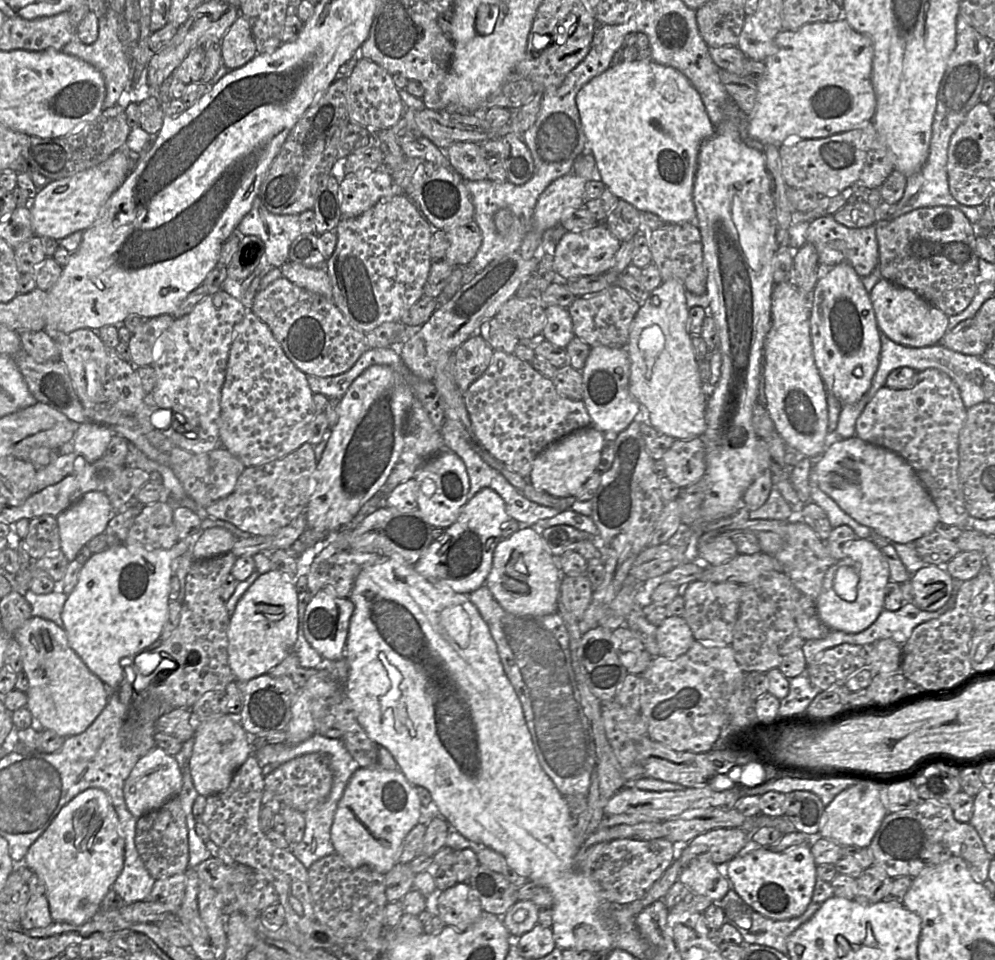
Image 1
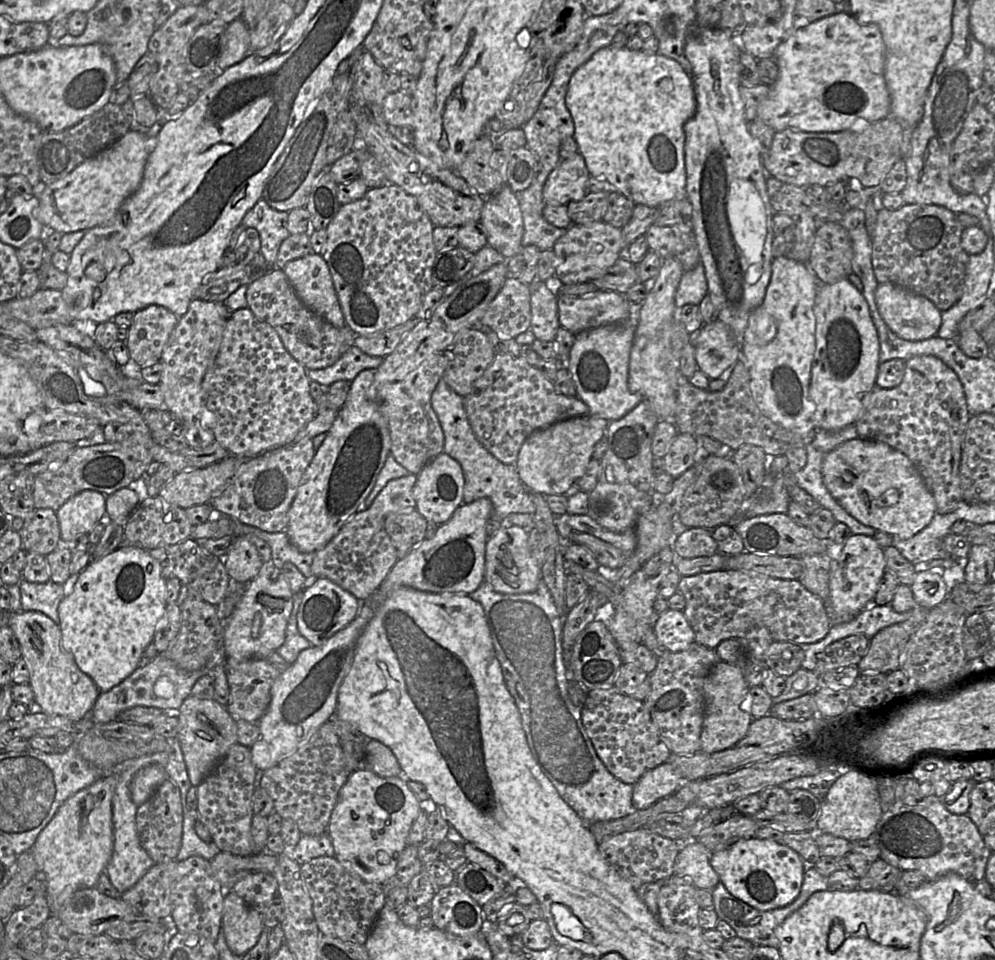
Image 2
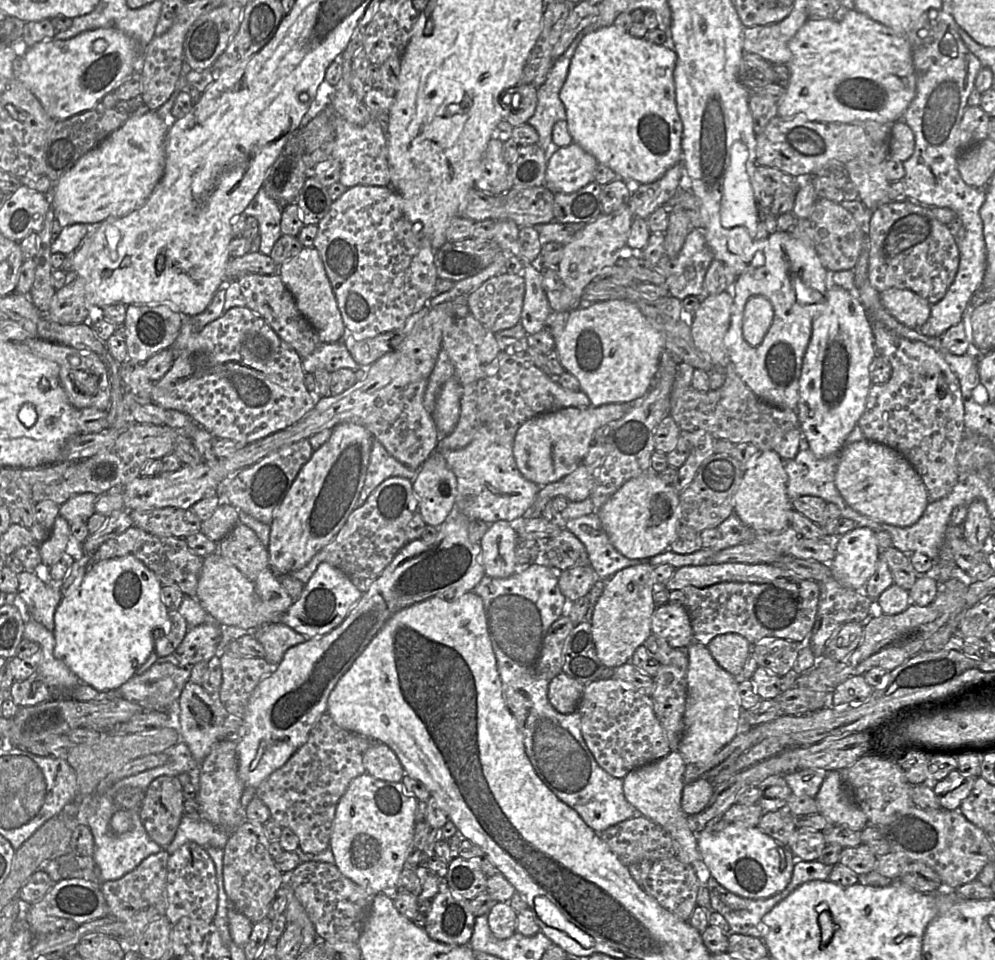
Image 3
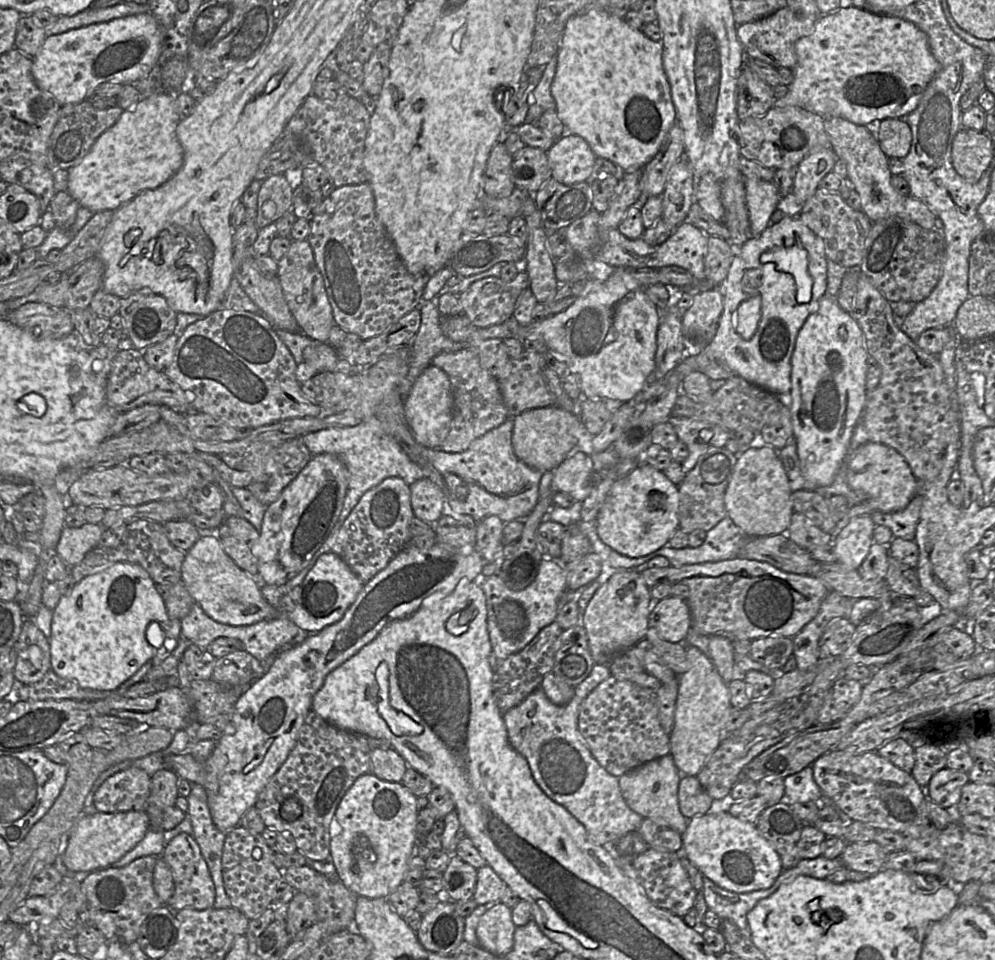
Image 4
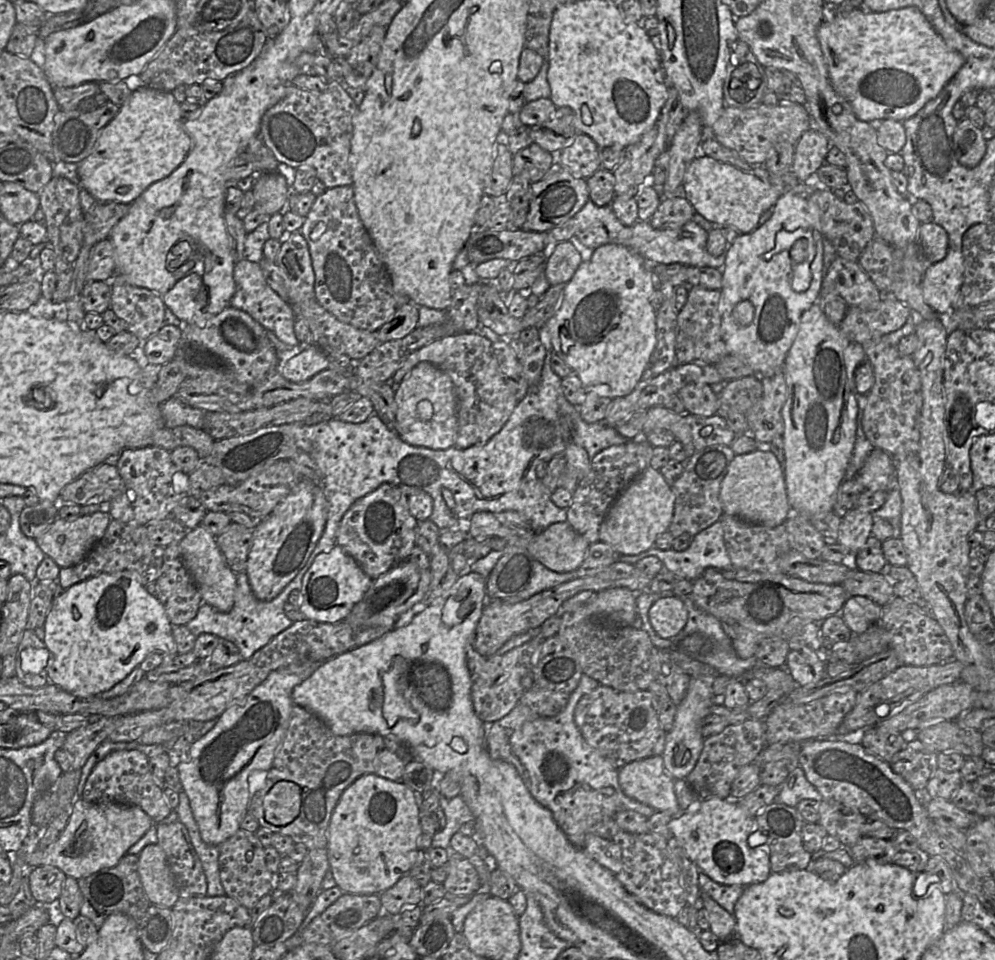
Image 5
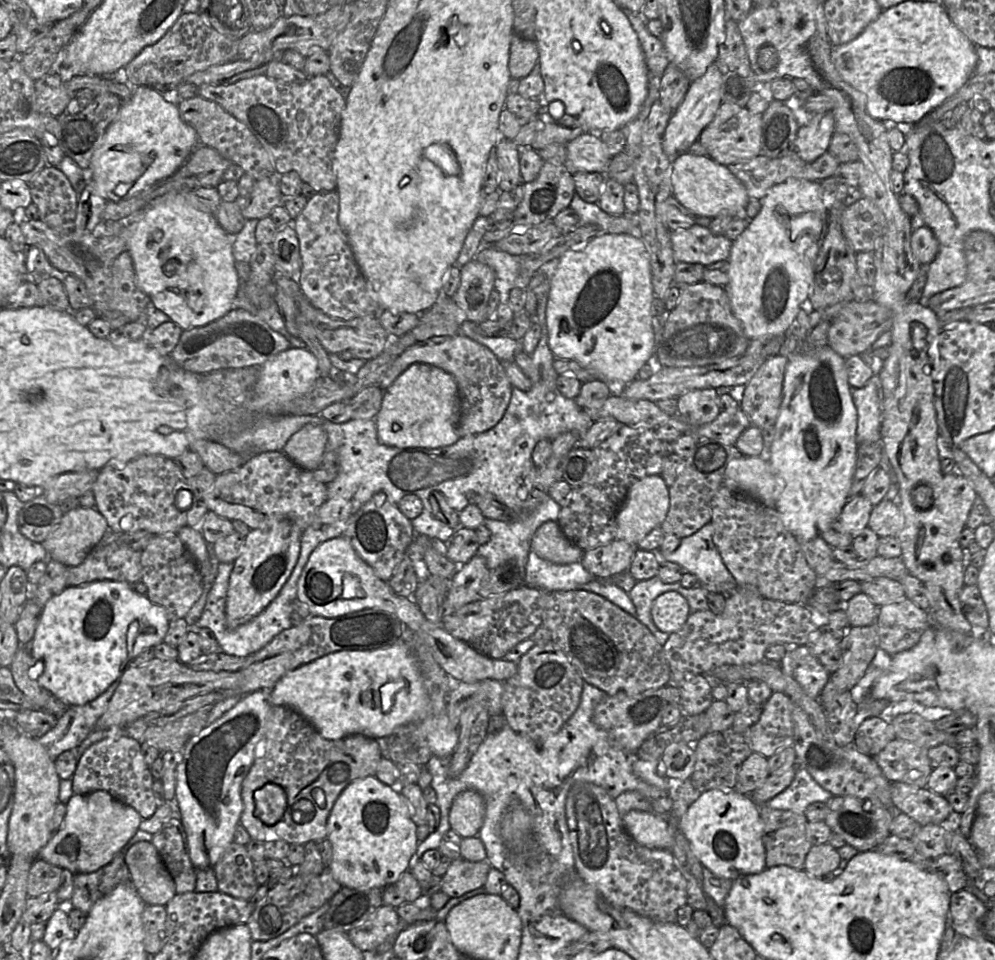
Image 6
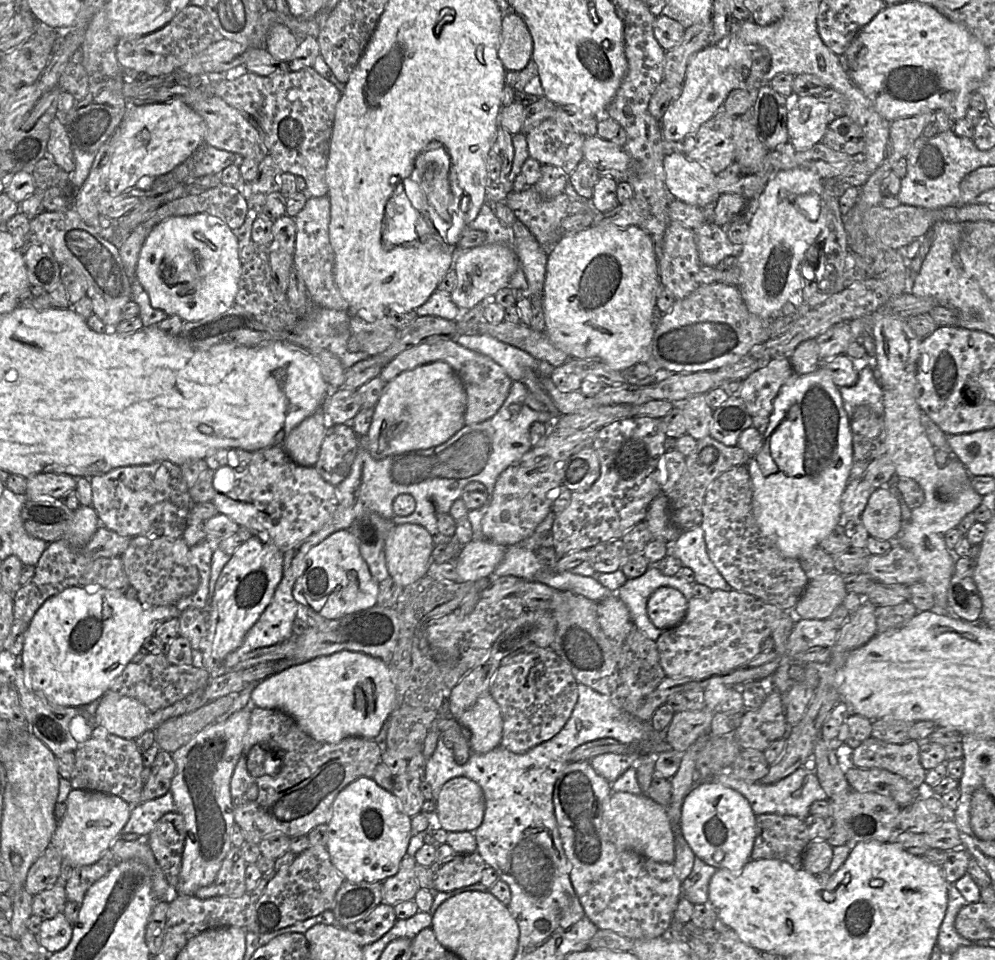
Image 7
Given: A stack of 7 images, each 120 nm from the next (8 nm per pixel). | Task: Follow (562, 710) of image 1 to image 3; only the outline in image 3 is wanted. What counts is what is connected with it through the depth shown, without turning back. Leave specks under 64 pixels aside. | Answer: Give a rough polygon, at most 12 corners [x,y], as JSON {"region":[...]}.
{"region":[[536,563],[485,575],[505,702],[539,779],[596,833],[642,816],[535,664],[566,600]]}

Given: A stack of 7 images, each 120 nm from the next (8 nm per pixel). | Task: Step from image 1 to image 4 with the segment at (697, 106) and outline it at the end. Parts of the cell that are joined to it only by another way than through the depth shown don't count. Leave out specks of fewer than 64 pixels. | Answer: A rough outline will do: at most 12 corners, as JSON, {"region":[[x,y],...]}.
{"region":[[608,9],[565,25],[556,113],[620,174],[676,121],[661,41]]}

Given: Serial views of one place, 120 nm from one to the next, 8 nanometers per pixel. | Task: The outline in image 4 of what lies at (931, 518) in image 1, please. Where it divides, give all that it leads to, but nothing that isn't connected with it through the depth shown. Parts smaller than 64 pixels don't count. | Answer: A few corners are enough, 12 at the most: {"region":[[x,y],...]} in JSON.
{"region":[[866,442],[846,482],[872,509],[893,513],[918,480],[892,447]]}

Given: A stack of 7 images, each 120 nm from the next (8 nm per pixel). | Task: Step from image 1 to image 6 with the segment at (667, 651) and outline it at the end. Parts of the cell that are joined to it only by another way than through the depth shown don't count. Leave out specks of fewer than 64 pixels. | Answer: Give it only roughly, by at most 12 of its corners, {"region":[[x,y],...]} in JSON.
{"region":[[665,592],[652,604],[663,633],[680,630],[690,614],[687,600]]}

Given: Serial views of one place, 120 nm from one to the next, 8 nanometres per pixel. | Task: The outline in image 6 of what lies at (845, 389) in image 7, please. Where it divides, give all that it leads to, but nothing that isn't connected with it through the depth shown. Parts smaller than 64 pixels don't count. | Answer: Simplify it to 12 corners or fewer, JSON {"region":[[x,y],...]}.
{"region":[[873,374],[851,387],[857,445],[880,442],[882,390]]}

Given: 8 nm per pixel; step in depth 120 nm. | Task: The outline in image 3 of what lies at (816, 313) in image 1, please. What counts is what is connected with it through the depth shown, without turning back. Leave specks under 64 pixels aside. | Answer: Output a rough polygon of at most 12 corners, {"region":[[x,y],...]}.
{"region":[[830,284],[799,378],[800,428],[839,452],[876,351],[856,292]]}

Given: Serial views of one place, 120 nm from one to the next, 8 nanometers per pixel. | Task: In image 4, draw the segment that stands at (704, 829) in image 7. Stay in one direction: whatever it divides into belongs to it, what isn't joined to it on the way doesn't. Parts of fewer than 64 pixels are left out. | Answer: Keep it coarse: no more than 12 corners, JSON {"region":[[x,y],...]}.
{"region":[[690,818],[687,858],[718,886],[767,889],[783,871],[755,824]]}

